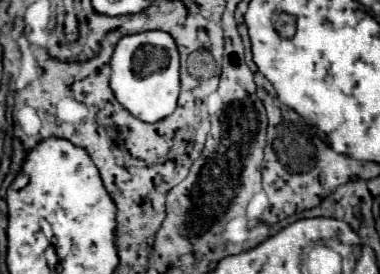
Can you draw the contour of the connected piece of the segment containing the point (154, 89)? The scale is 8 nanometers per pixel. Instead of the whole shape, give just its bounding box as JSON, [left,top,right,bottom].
[111,31,179,123]

